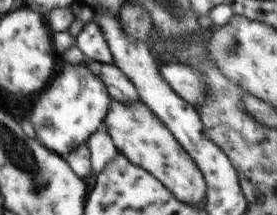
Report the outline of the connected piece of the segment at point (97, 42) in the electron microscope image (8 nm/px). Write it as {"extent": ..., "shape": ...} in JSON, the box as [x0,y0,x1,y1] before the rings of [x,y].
{"extent":[76,20,113,64],"shape":[[[89,20],[79,32],[76,41],[78,49],[82,51],[85,59],[105,64],[113,63],[113,55],[108,42],[96,22]]]}

